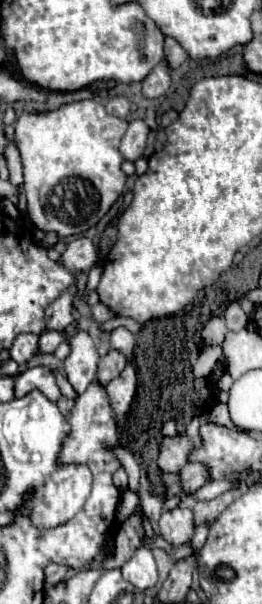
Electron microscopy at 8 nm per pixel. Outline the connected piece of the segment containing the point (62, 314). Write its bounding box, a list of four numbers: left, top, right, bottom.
[46,284,78,330]

